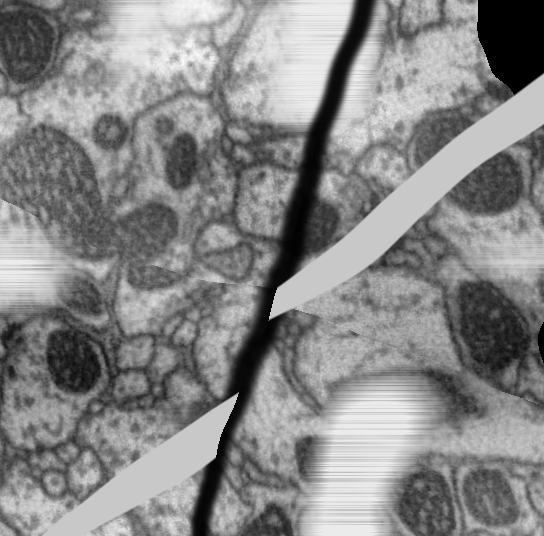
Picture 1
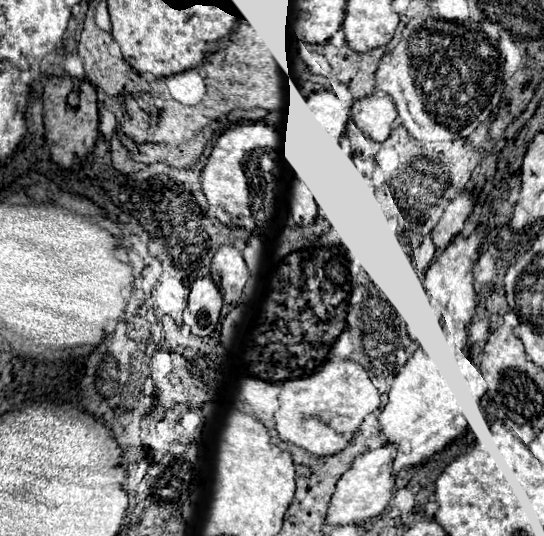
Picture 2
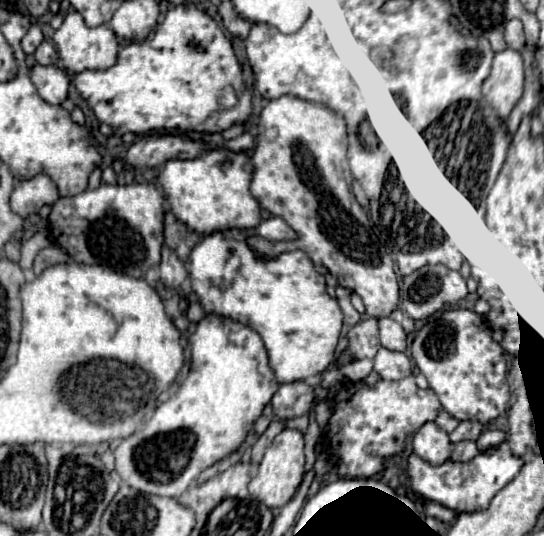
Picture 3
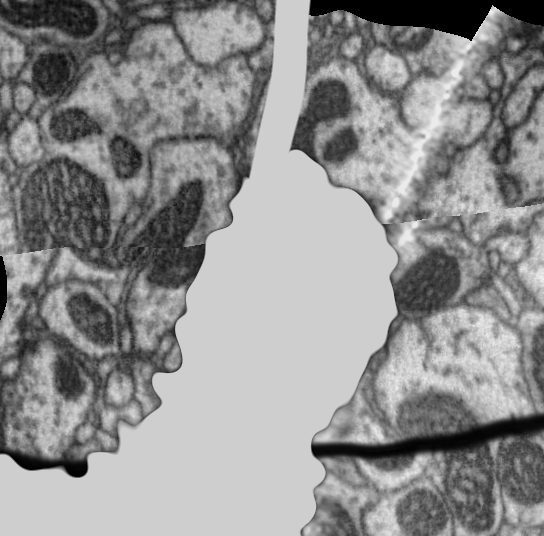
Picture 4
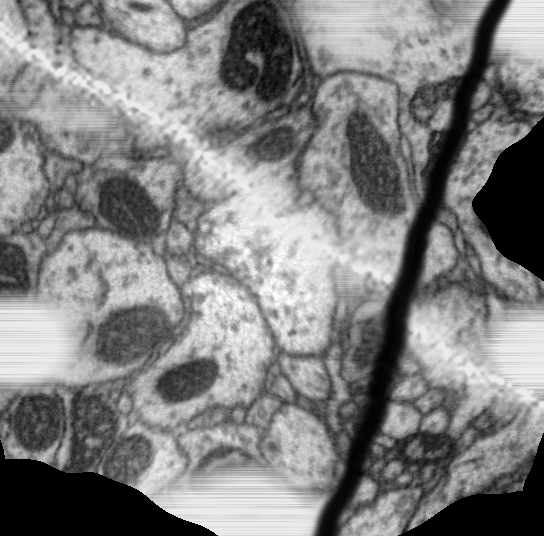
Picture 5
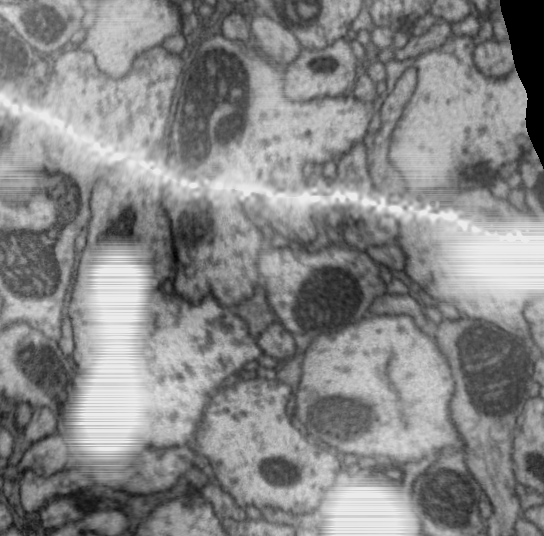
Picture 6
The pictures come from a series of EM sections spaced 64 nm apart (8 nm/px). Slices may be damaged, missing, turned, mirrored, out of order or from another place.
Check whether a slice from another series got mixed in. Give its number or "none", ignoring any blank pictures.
2

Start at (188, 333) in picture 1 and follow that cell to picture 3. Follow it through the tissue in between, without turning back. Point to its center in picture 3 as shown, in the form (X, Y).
(350, 316)

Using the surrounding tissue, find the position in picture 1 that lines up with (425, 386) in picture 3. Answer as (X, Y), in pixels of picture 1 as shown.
(92, 415)

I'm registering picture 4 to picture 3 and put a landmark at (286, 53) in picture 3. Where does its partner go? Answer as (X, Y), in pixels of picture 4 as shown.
(210, 86)

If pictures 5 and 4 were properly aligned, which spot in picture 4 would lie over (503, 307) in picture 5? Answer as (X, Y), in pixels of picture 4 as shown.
(6, 376)

